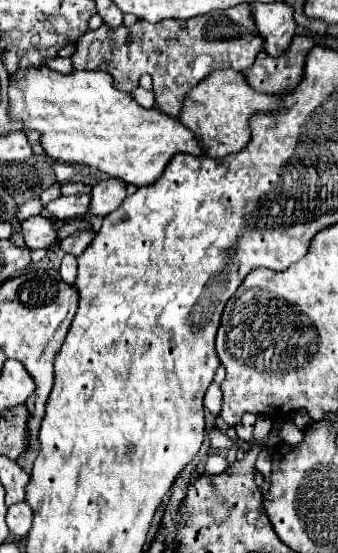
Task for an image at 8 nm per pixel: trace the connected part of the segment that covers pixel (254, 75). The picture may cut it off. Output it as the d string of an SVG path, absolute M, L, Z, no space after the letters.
M294 36L290 48L278 56L272 58L264 50L258 52L252 68L242 72L246 76L246 82L266 94L280 94L280 92L290 92L294 88L304 72L304 58L306 52L314 46L314 36Z

